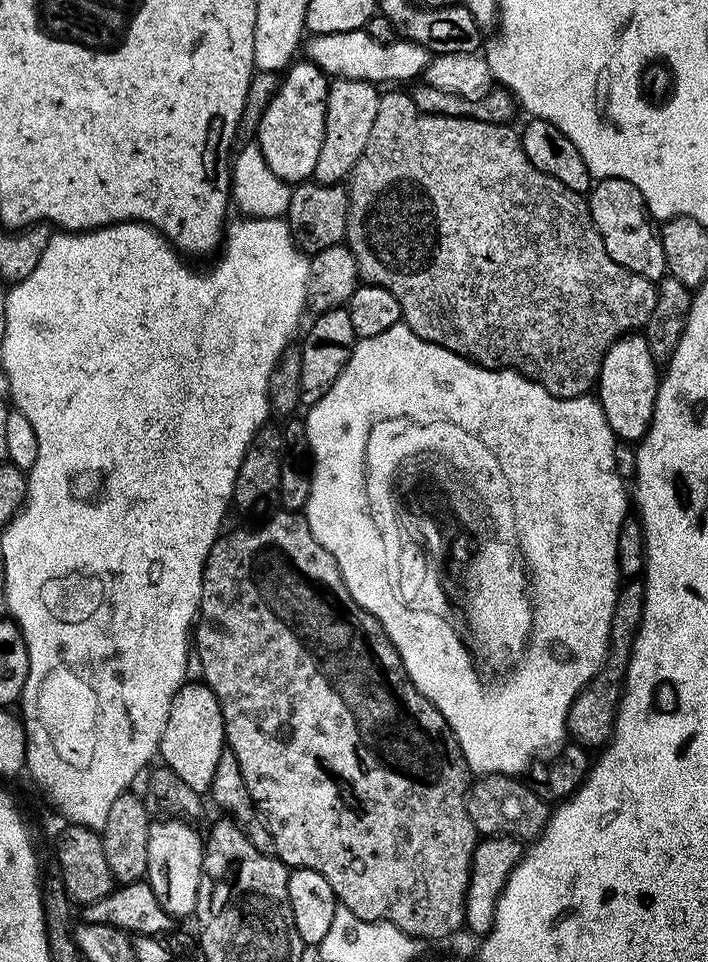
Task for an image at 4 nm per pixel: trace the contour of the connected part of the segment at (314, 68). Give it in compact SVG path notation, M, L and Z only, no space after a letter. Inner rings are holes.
M307 58L300 59L283 73L270 106L266 106L266 114L262 114L255 139L262 150L262 158L266 158L266 166L293 186L313 179L314 166L318 166L318 154L322 151L326 130L326 98L330 83L317 64Z

